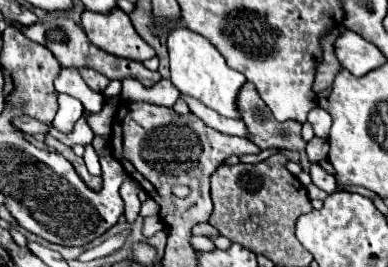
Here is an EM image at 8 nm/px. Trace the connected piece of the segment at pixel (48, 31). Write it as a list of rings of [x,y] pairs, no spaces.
[[[46,18],[46,20],[38,20],[36,24],[24,28],[24,34],[26,34],[30,40],[46,46],[46,48],[56,56],[56,60],[58,60],[62,66],[66,66],[66,68],[84,68],[84,66],[86,66],[86,68],[92,68],[92,70],[108,76],[110,80],[136,78],[136,80],[142,82],[144,86],[154,86],[154,84],[160,80],[160,74],[148,70],[142,62],[134,62],[134,60],[126,60],[126,58],[116,58],[116,56],[106,54],[106,52],[102,52],[100,48],[96,48],[96,46],[88,40],[88,36],[84,34],[82,26],[76,24],[76,22],[72,22],[70,18]]]

